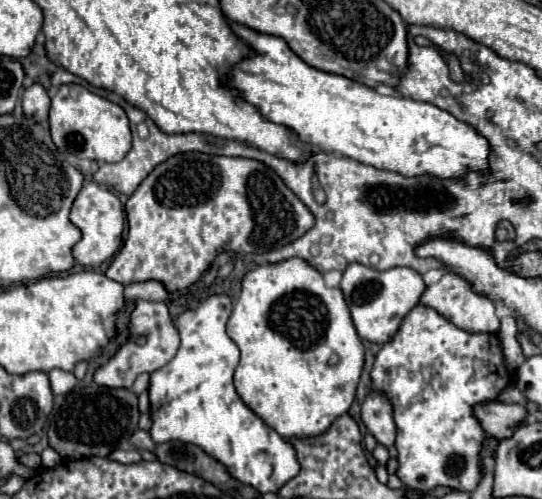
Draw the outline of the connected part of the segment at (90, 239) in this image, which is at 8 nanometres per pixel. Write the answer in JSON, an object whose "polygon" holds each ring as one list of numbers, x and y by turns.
{"polygon":[[90,181,86,183,70,213,70,221,82,231,82,239,74,245,74,259,84,267,98,267,104,261,110,261,116,251,122,247,122,231,124,231,124,209,120,199,108,191,106,187]]}

